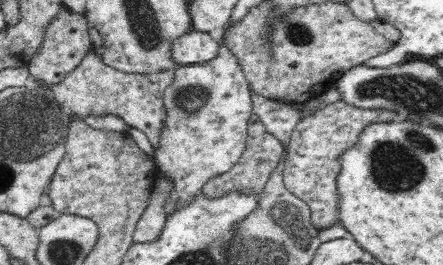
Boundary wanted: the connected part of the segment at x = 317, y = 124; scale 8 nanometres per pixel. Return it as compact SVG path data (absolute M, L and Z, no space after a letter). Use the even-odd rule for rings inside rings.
M341 99L299 120L289 140L283 181L294 196L308 205L311 224L317 231L332 228L339 222L336 217L338 193L335 183L339 169L338 156L356 144L360 131L367 124L399 118L394 109L356 107Z

